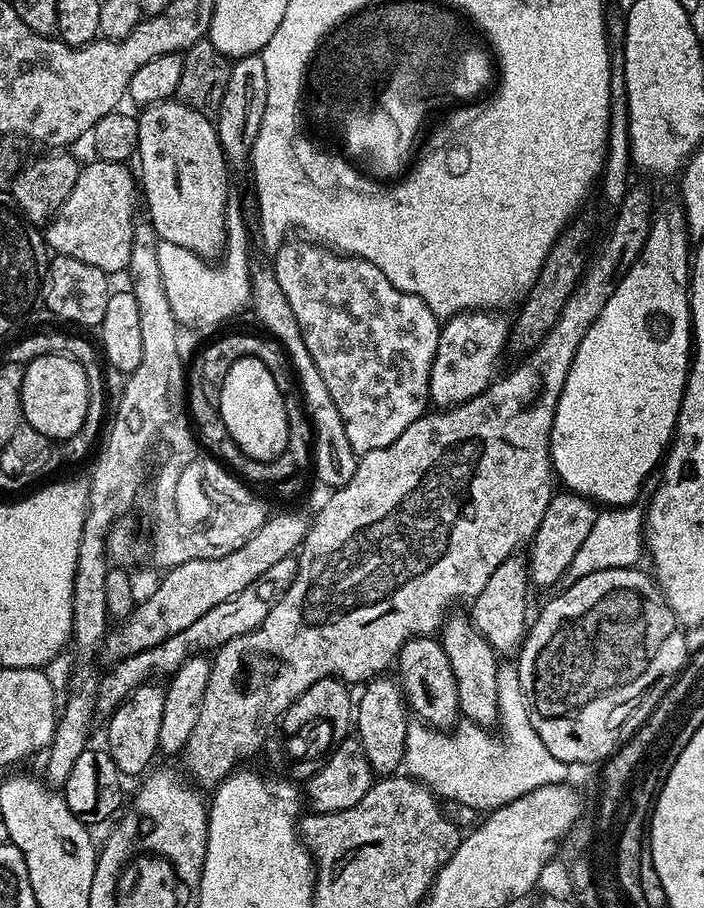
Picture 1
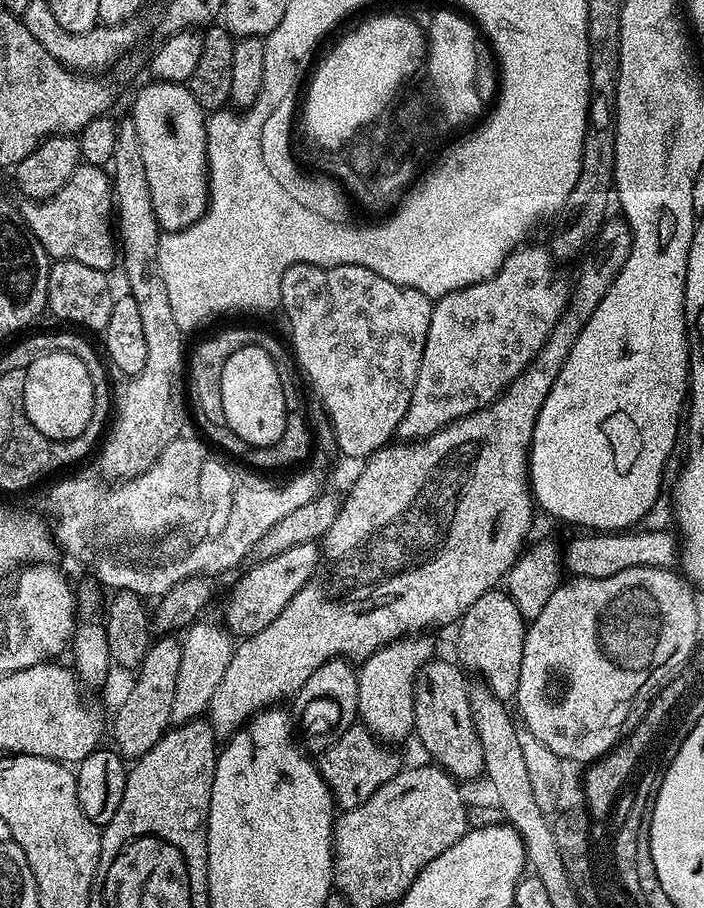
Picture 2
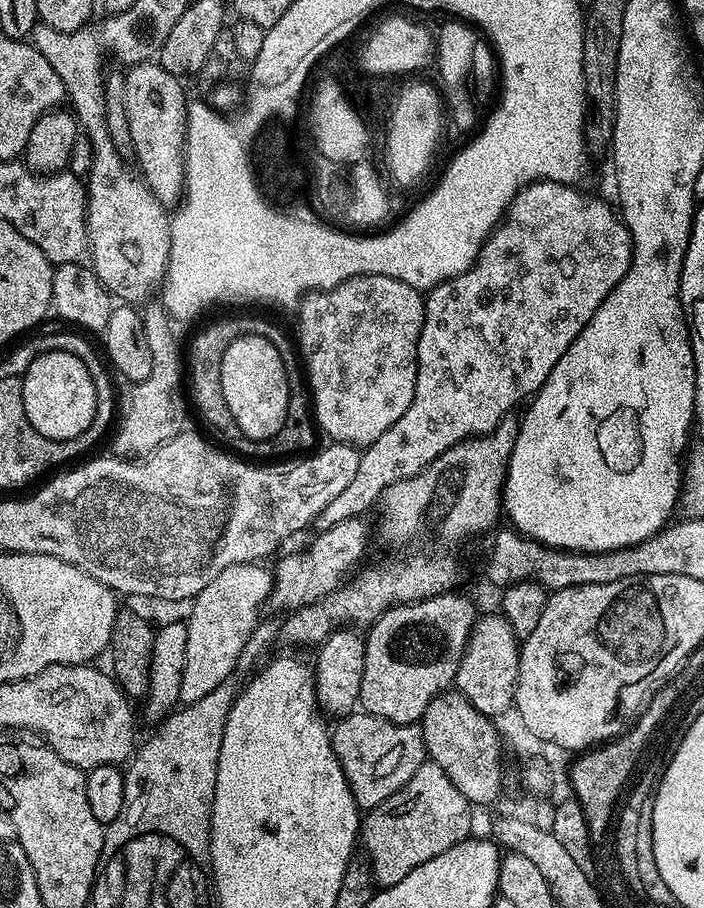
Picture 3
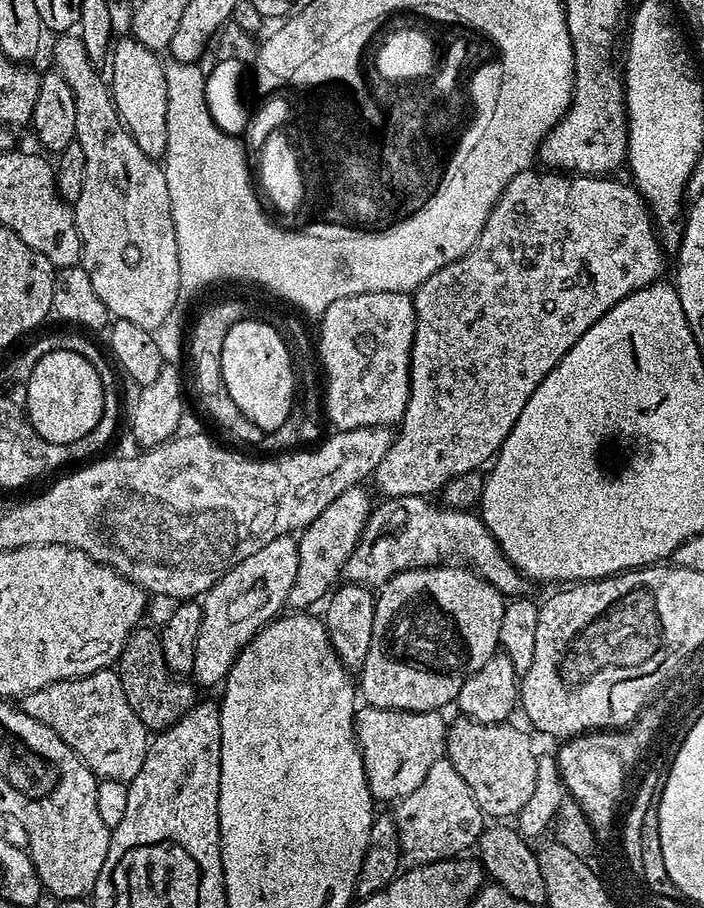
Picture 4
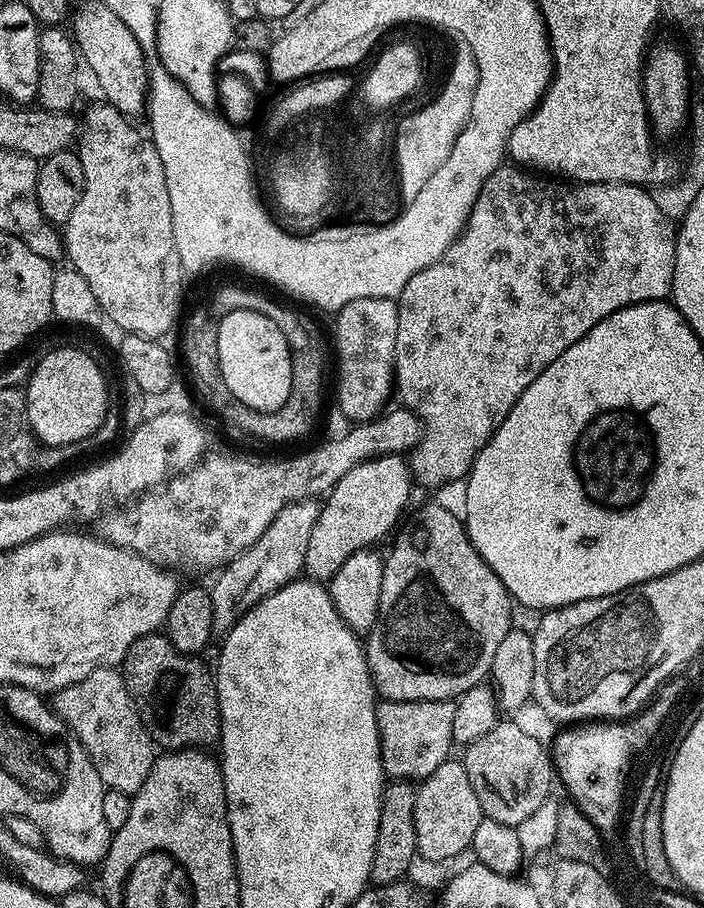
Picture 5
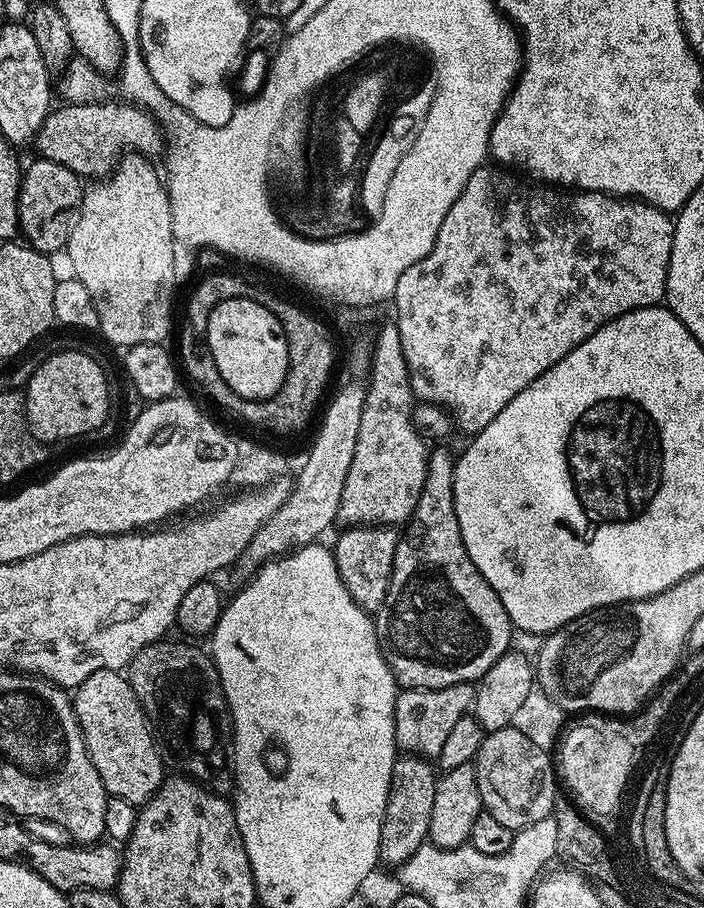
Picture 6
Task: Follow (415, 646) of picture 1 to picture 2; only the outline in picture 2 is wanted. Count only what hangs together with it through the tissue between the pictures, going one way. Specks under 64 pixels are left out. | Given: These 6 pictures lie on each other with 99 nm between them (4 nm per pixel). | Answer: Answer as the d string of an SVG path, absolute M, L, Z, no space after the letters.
M440 659L429 660L420 667L420 672L416 675L414 736L415 739L420 739L421 746L433 756L431 759L453 780L457 782L472 780L476 775L479 777L483 773L484 755L482 742L478 742L474 718L470 710L468 698L470 680L467 680L469 677L462 671L459 663L451 664L448 660Z

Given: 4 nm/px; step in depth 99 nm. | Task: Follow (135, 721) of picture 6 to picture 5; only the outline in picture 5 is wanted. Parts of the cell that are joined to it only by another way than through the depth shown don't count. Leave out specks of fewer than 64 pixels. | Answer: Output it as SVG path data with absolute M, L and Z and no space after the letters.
M99 668L78 683L61 688L51 697L50 703L56 715L67 724L69 732L87 750L92 764L102 778L105 789L113 788L119 792L135 794L142 786L142 782L146 782L146 774L150 774L152 769L154 741L140 721L139 711L132 705L123 675L116 668Z

